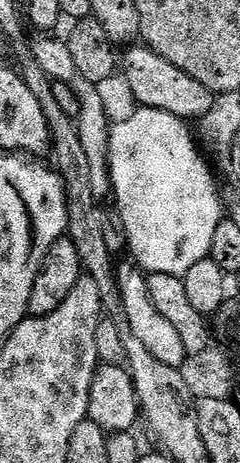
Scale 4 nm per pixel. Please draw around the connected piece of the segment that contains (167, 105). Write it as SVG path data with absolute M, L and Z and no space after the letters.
M133 45L126 51L125 59L123 57L121 61L123 73L131 82L134 97L140 106L163 109L164 112L186 121L193 121L195 117L203 119L215 108L217 101L212 91L150 47Z

